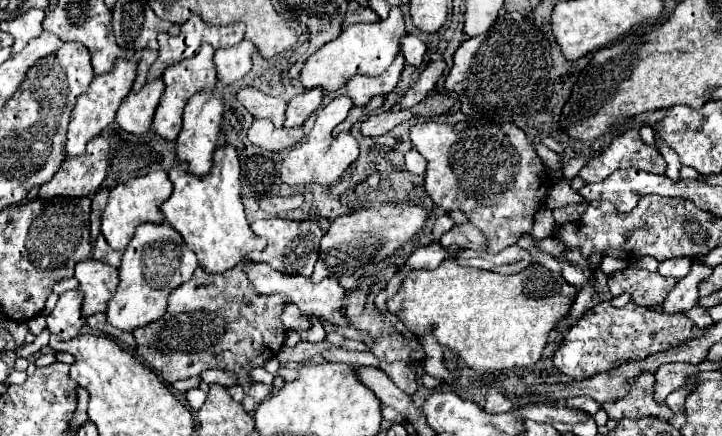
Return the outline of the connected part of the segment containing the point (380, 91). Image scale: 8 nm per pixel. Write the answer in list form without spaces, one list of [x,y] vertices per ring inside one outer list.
[[[396,55],[394,63],[378,77],[364,77],[364,75],[356,75],[346,83],[346,95],[352,99],[354,105],[364,107],[372,97],[376,95],[388,95],[396,83],[400,81],[400,73],[404,69],[404,57]]]

